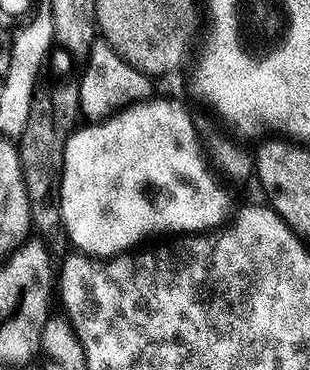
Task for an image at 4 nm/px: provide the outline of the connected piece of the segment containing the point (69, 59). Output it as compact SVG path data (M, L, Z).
M52 48L49 51L47 61L40 70L39 77L43 80L36 83L36 87L33 88L30 112L25 116L24 130L18 137L24 183L26 184L26 192L30 196L32 225L35 233L40 236L52 234L55 230L59 231L62 226L60 221L60 177L64 171L64 145L68 143L68 138L73 130L77 129L76 118L81 117L78 85L73 79L72 82L68 79L72 74L72 62L74 62L74 55L68 50Z

